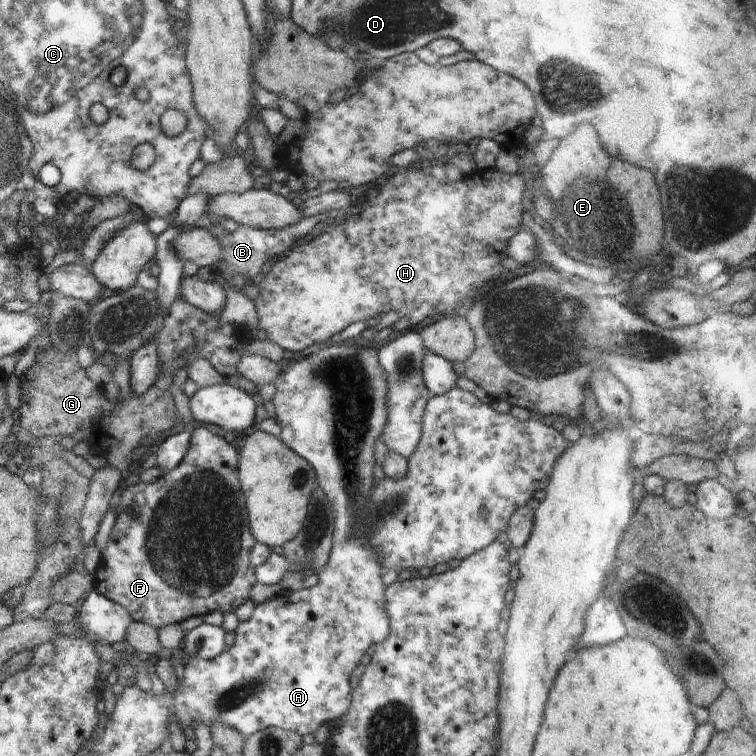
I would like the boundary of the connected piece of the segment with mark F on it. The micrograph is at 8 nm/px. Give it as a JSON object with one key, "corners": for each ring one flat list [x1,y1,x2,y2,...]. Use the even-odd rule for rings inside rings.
{"corners":[[205,426,196,427,191,434,188,452,174,470,152,482,126,486,120,496,116,524,106,548,101,550,93,576,93,587,99,595,126,608,133,620,157,628,215,610,223,614,234,612,251,600,252,586,257,582,249,557,255,540,238,476,239,451],[134,506,140,508,136,516,130,514]]}

